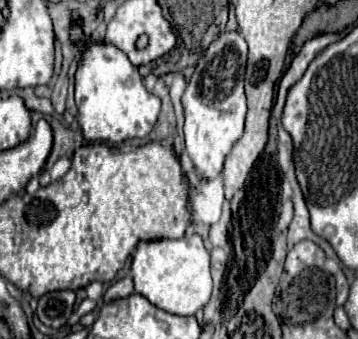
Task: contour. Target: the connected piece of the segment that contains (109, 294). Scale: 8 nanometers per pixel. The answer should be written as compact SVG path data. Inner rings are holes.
M126 275L126 277L122 277L120 281L116 281L114 285L108 287L108 291L104 293L104 301L114 301L114 299L120 299L120 297L128 297L132 293L134 293L132 277Z

